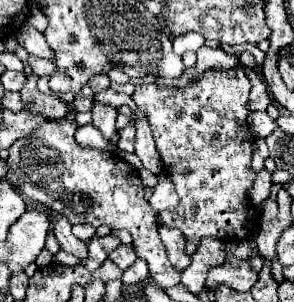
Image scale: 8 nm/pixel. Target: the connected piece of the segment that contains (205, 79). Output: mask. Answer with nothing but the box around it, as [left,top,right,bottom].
[133,68,259,256]

